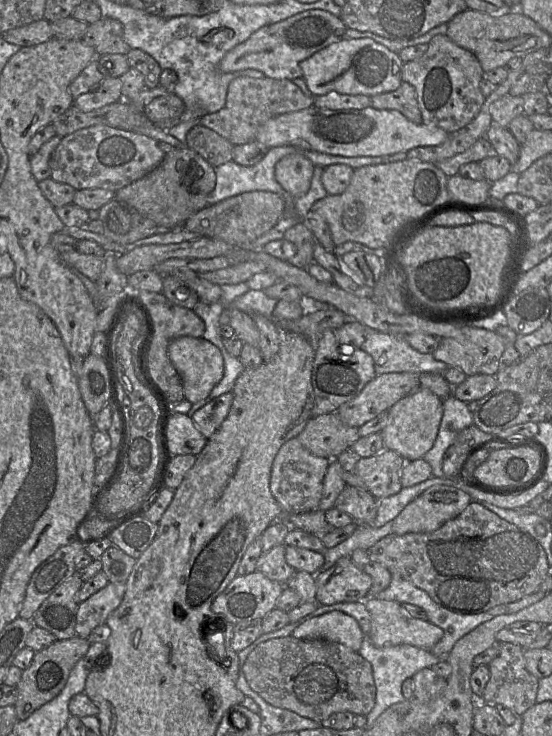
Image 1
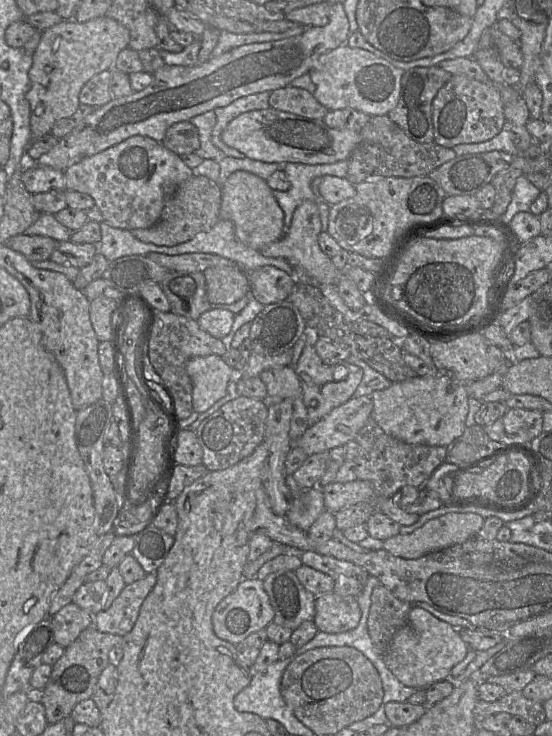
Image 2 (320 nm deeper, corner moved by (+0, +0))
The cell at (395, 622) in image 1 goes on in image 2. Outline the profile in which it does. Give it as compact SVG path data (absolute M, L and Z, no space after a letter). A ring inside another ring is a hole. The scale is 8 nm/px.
M413 606L406 625L394 635L382 658L387 668L403 685L426 690L434 683L448 681L452 669L464 660L468 651L469 646L458 630L428 611Z

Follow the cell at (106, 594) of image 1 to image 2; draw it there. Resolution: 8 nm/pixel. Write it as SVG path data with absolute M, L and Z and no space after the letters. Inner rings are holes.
M156 572L132 584L126 584L107 610L93 615L93 626L100 632L124 636L129 633L138 618L140 607L156 584Z

